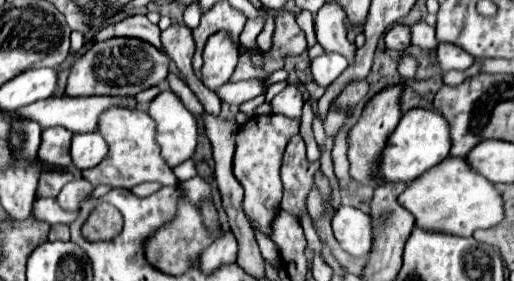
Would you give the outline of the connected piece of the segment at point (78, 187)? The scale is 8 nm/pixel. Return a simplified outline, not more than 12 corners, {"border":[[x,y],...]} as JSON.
{"border":[[76,178],[60,190],[58,202],[66,212],[76,212],[94,186]]}

